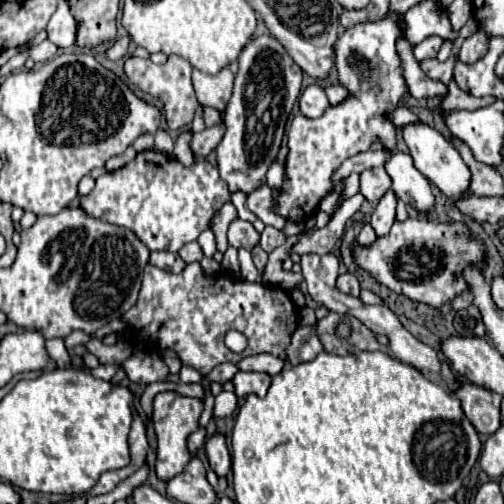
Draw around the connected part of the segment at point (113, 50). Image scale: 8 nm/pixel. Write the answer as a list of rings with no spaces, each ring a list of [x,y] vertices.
[[[121,37],[121,39],[115,39],[107,51],[105,51],[105,57],[111,59],[111,61],[117,61],[121,59],[125,53],[127,53],[127,45],[129,45],[129,37]]]

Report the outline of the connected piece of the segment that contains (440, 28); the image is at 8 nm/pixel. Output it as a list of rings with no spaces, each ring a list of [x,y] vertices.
[[[421,1],[405,13],[405,37],[411,45],[421,43],[429,35],[439,35],[443,39],[453,37],[453,29],[447,11],[437,5],[437,1]]]

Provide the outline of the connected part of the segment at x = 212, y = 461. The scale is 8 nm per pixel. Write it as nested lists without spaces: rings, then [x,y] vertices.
[[[215,433],[205,441],[205,453],[207,453],[207,459],[209,459],[209,467],[219,477],[229,473],[231,459],[229,459],[229,451],[227,451],[227,445],[225,445],[225,437],[221,433]]]

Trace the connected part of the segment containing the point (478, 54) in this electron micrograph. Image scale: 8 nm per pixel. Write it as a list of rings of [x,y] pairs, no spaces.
[[[477,31],[471,36],[471,39],[467,39],[459,51],[459,59],[465,61],[467,65],[471,65],[473,61],[479,61],[481,57],[485,57],[487,53],[487,43],[489,39],[482,31]]]

